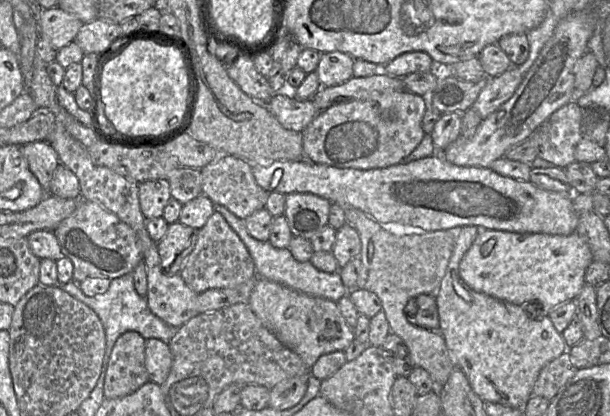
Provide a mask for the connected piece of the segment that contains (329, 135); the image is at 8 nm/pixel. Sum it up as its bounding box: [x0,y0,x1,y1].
[301,91,428,169]

